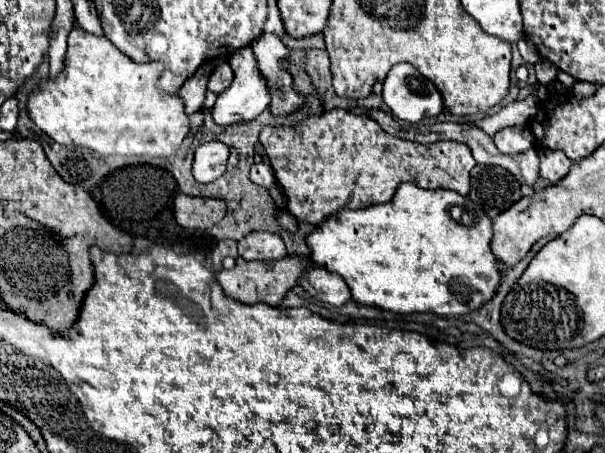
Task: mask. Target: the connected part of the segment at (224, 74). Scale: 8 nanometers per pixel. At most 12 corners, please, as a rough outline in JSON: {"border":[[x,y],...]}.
{"border":[[223,62],[209,76],[209,90],[219,94],[231,84],[233,70]]}

